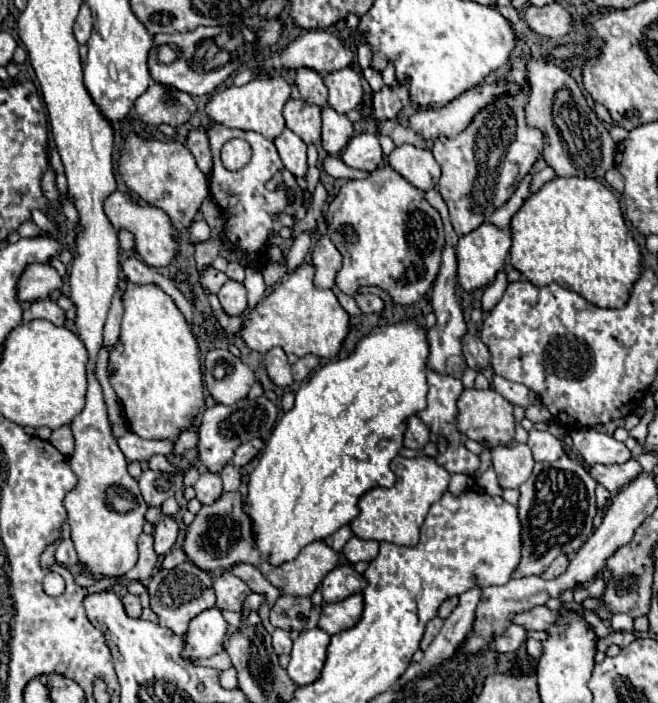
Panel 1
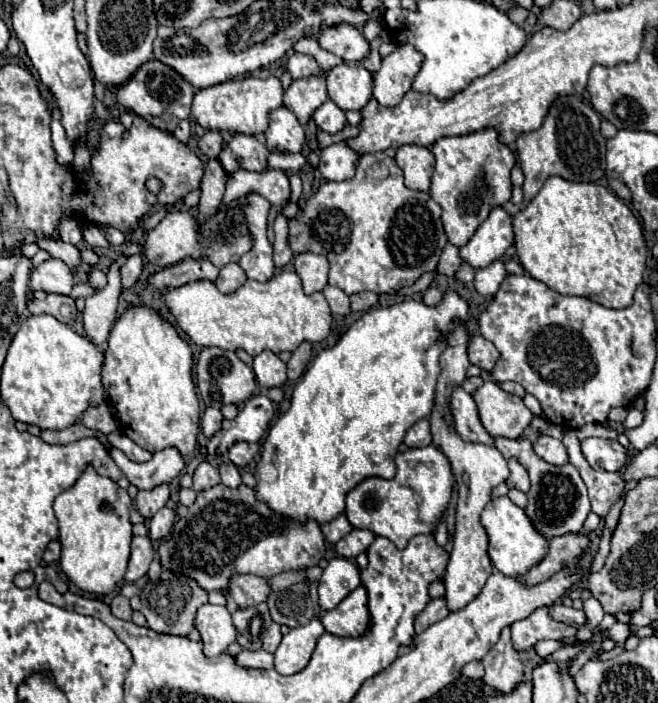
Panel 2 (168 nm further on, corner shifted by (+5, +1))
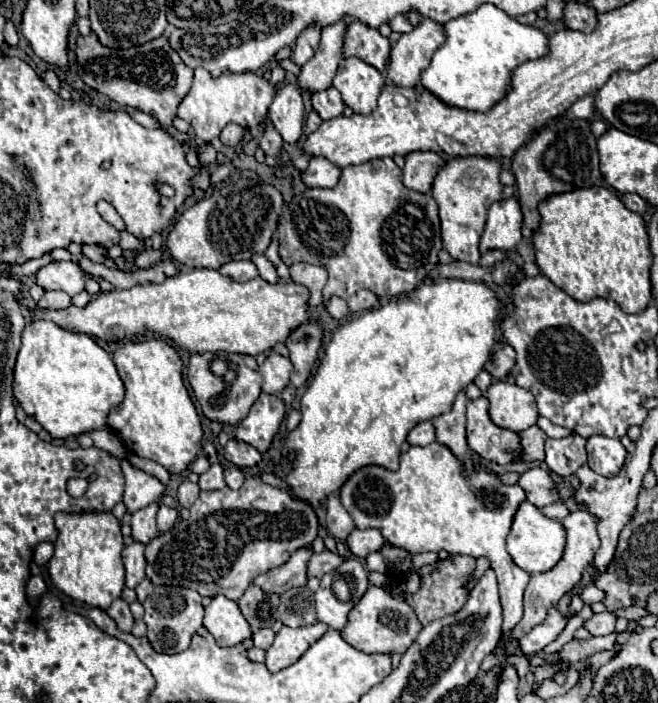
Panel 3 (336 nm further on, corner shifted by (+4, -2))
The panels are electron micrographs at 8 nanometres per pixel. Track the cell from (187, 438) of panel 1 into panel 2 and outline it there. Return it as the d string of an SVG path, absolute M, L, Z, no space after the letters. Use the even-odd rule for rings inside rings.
M176 447L156 451L148 463L132 463L120 449L110 449L114 463L138 489L152 489L160 483L170 483L184 467L184 457Z

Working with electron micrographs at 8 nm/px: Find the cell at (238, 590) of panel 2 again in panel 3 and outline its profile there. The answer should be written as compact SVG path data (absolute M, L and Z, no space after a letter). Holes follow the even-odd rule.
M311 546L299 548L291 554L291 558L277 568L271 568L255 578L253 584L259 584L263 592L287 592L291 588L303 588L307 584L307 562L313 556Z

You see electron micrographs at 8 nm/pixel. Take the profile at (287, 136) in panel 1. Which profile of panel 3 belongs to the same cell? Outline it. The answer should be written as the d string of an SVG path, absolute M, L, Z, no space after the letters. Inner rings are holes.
M283 82L269 106L269 122L279 130L281 138L289 144L295 144L303 134L305 108L301 90L293 82Z

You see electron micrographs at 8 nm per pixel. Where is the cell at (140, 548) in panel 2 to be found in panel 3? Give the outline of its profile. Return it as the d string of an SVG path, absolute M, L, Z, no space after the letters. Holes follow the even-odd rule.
M133 542L131 546L123 548L123 564L125 564L125 586L135 588L145 578L145 546Z

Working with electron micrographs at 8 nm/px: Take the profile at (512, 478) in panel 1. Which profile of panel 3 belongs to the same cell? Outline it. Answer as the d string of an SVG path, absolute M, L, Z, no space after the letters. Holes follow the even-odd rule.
M541 468L527 470L525 474L521 474L521 478L519 478L517 484L527 492L527 500L531 504L539 506L539 508L549 506L549 504L555 504L555 502L561 502L559 486Z

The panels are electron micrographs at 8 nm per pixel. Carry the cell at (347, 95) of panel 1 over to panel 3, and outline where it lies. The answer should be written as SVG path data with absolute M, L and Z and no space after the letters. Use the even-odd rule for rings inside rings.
M355 56L345 58L333 78L333 86L341 92L343 102L359 114L371 114L377 108L383 84L381 72Z

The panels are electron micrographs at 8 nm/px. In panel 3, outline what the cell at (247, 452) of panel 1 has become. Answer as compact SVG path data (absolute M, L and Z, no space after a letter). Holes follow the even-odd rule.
M229 438L225 444L225 458L239 468L253 468L257 462L261 462L261 454L251 444L235 438Z

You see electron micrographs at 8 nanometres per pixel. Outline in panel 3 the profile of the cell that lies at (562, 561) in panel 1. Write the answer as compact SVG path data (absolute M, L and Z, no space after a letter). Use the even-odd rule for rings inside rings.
M577 510L571 512L567 518L561 520L565 530L567 530L567 548L563 554L563 560L559 560L559 564L555 568L551 568L549 572L541 572L541 574L531 574L531 580L525 588L525 596L523 596L523 618L517 622L517 626L511 632L503 632L503 640L501 640L501 650L505 650L507 654L521 654L519 648L519 640L537 624L541 624L547 616L547 610L557 606L557 602L561 600L561 596L569 590L573 590L573 586L581 580L581 572L585 570L585 566L589 562L593 562L593 556L599 548L599 534L597 534L597 518L595 514L591 514L589 510Z

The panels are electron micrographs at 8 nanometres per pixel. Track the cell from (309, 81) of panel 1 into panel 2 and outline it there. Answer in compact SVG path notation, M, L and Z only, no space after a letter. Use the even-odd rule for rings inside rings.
M294 53L288 59L286 69L288 69L288 73L290 73L292 79L306 79L306 77L314 77L314 75L320 73L320 67L314 61L314 57L302 55L302 53Z

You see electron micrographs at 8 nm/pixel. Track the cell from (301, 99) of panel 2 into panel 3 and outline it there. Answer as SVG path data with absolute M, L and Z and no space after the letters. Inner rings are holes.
M343 16L341 20L321 28L321 40L315 56L301 68L297 84L309 92L319 92L331 86L331 80L337 72L343 56L343 40L351 18Z

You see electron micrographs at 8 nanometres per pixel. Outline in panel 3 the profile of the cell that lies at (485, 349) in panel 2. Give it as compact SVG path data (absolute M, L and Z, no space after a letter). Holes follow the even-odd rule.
M507 344L507 346L501 348L499 352L495 352L493 360L485 366L485 370L487 370L495 380L503 380L503 378L507 378L507 374L511 372L513 366L515 366L515 350Z

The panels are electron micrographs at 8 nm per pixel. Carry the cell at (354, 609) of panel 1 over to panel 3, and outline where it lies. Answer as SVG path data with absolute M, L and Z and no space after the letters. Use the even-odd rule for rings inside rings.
M369 586L363 600L359 600L359 604L355 604L355 608L351 610L347 628L343 628L341 636L353 648L357 648L365 654L373 654L373 652L405 654L405 650L413 644L413 640L421 632L421 628L423 628L423 624L419 622L415 610L405 602L405 598L397 598L385 588Z

